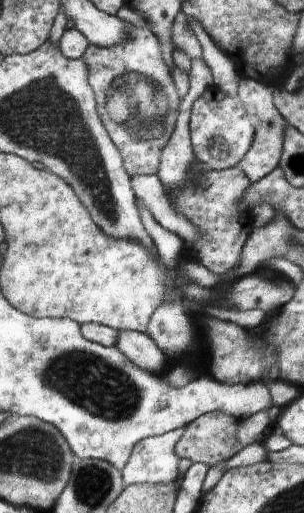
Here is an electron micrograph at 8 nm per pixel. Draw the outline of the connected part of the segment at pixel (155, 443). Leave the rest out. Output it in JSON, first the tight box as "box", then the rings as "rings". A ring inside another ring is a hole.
{"box":[122,429,183,486],"rings":[[[183,429],[165,435],[149,437],[139,442],[130,455],[129,463],[122,470],[125,486],[139,483],[169,483],[180,481],[175,445]]]}

